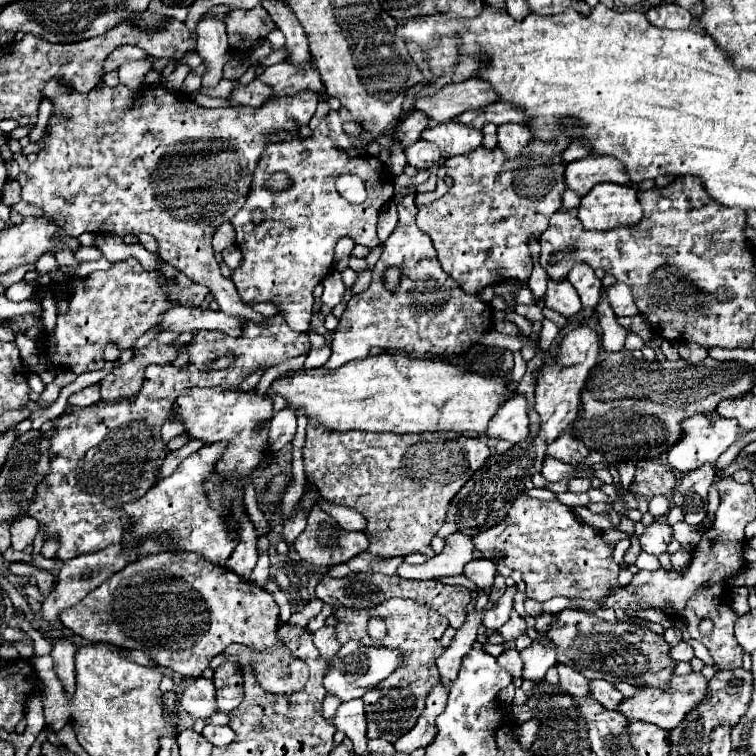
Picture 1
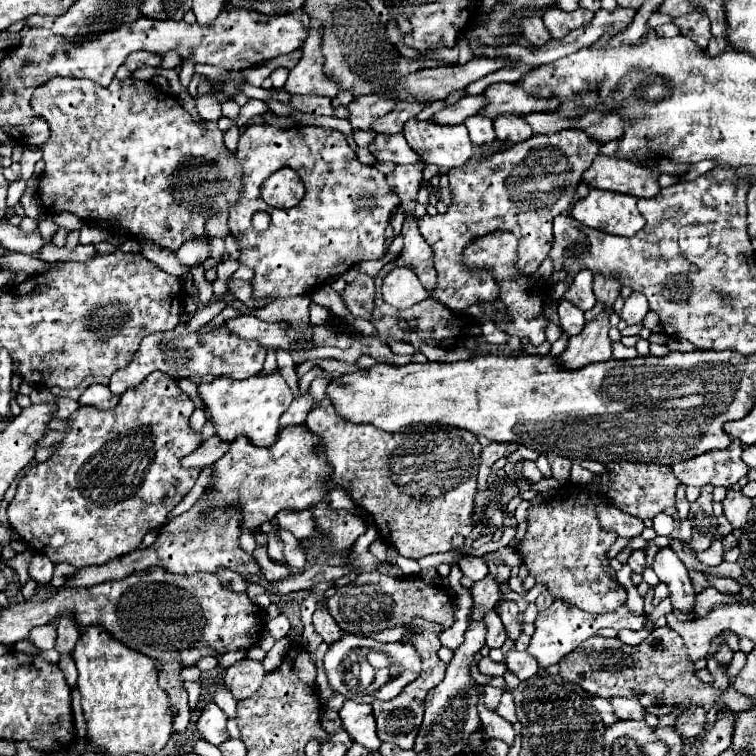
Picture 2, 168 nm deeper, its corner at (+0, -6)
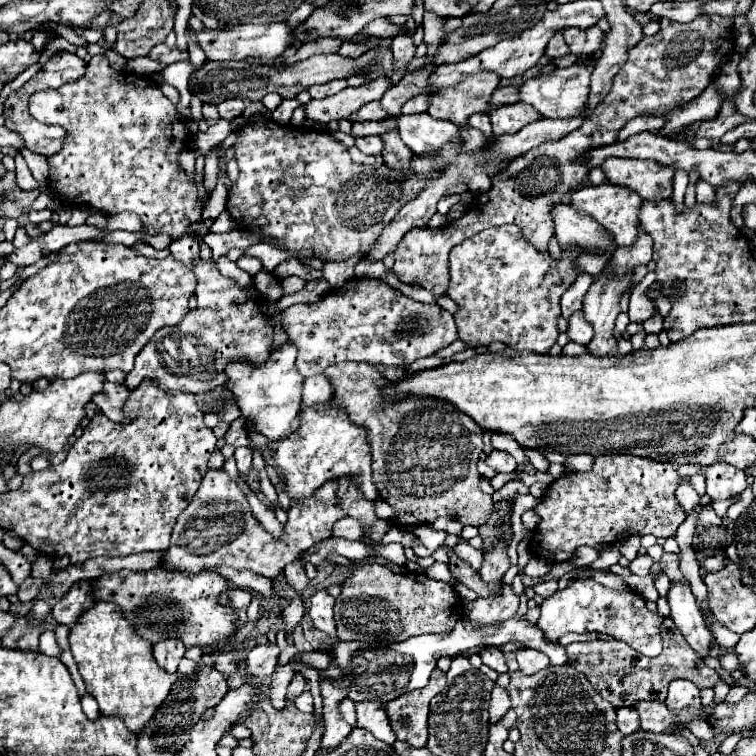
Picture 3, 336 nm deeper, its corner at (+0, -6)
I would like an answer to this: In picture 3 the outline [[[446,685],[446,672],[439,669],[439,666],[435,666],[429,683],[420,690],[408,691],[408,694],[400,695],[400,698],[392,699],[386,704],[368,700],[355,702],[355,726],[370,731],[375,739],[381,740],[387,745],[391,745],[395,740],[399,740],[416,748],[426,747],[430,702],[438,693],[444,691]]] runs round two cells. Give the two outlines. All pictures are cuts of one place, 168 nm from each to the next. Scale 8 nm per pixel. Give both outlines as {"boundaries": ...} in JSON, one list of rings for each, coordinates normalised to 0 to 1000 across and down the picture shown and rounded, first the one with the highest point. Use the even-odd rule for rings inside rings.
{"boundaries":[[[[575,881],[562,909],[540,914],[540,918],[529,919],[529,923],[508,931],[524,979],[550,989],[563,988],[569,929],[587,914],[590,906],[590,889]]],[[[480,926],[478,929],[470,929],[470,939],[471,962],[489,967],[496,978],[504,979],[512,983],[512,985],[522,981],[524,974],[515,958],[508,931],[500,927]]]]}

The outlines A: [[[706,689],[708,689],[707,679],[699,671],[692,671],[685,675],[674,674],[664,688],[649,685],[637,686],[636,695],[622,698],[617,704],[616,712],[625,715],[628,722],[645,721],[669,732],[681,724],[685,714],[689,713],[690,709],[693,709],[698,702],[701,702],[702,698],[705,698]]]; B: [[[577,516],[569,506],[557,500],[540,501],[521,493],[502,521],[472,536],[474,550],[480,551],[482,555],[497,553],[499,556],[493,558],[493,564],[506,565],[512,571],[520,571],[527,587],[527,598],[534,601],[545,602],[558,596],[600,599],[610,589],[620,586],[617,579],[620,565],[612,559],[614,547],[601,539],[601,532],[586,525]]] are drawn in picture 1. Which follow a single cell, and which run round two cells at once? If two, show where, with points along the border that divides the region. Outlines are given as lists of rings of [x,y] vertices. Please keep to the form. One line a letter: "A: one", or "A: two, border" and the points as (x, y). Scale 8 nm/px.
A: one
B: one

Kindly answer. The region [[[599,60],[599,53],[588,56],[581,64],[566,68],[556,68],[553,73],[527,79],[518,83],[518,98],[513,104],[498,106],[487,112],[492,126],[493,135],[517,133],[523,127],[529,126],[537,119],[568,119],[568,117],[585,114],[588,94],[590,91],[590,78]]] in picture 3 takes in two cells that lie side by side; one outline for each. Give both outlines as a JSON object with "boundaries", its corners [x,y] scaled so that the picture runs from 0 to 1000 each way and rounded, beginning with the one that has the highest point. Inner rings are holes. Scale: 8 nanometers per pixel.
{"boundaries":[[[[792,70],[778,74],[769,85],[749,90],[735,90],[731,97],[697,104],[685,110],[685,130],[688,136],[698,138],[710,146],[717,156],[751,157],[751,155],[774,151],[778,124],[780,120],[780,103],[792,79]]],[[[685,134],[659,140],[644,149],[649,160],[652,179],[684,176],[692,168],[700,167],[700,163],[717,157],[717,152],[712,151],[706,142]]]]}

